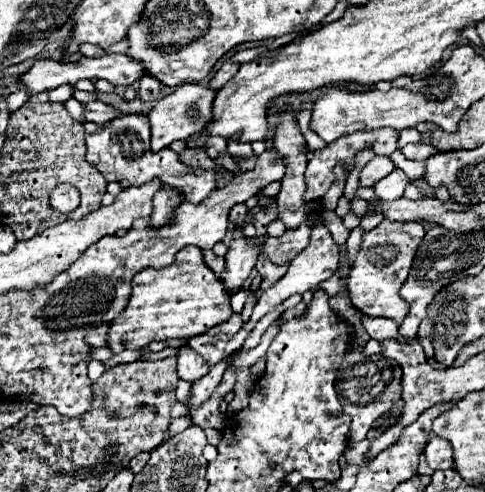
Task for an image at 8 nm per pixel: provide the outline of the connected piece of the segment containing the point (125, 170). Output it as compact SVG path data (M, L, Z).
M121 113L113 121L105 123L95 133L85 135L87 153L85 159L107 179L117 181L123 189L131 185L143 185L155 177L159 177L165 185L181 191L181 195L191 203L201 203L209 193L217 187L215 169L199 169L189 167L179 161L179 155L171 149L153 153L147 149L149 145L149 119L145 115L127 115Z

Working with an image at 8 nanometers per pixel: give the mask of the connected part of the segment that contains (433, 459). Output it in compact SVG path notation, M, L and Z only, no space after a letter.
M433 437L425 447L425 457L431 469L451 469L453 467L453 451L447 439Z

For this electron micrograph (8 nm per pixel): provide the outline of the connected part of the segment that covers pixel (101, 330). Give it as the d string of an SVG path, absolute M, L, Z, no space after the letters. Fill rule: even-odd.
M101 325L101 327L95 327L93 331L87 333L85 341L91 345L91 347L105 347L105 339L107 339L107 325Z

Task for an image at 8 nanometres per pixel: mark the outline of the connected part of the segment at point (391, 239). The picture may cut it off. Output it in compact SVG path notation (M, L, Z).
M383 221L381 225L363 235L359 253L347 277L347 291L355 309L359 309L365 315L389 317L397 323L403 323L403 319L409 313L409 303L399 295L399 289L409 275L411 263L423 237L425 229L423 225L415 225L415 221L413 223Z

